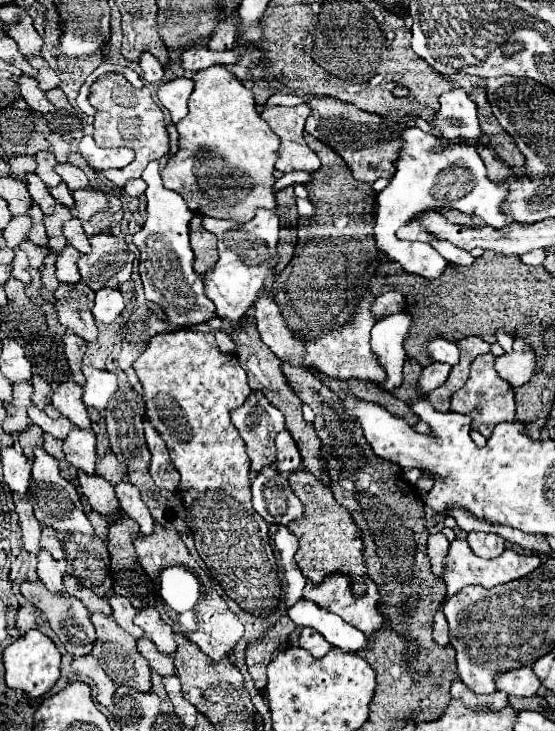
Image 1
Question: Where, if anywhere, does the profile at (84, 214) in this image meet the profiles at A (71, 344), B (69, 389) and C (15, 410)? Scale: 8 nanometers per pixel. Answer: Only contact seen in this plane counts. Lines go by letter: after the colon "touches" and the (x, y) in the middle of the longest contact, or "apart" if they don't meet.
A: apart
B: apart
C: apart

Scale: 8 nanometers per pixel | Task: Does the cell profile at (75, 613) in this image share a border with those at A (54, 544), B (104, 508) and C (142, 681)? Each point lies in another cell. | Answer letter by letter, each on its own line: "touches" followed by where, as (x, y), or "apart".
A: apart
B: apart
C: touches (95, 632)

